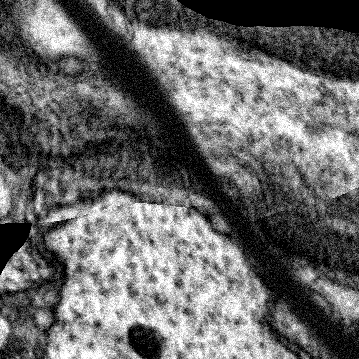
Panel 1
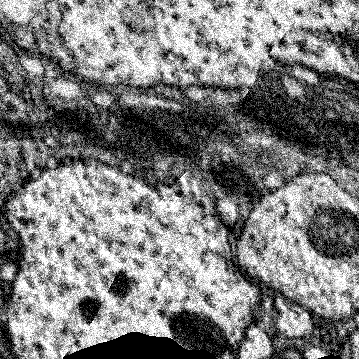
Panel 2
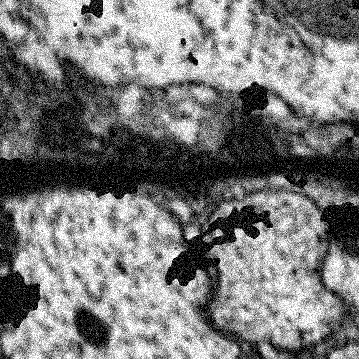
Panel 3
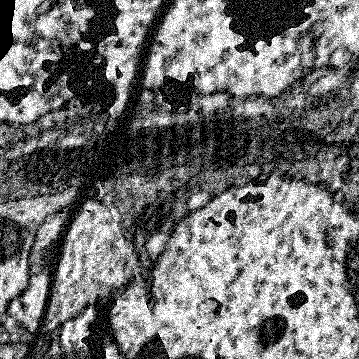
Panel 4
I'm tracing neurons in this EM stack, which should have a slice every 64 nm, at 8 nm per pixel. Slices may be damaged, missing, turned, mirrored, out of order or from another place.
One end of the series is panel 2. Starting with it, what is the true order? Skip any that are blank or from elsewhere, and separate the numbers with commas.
2, 4, 1, 3

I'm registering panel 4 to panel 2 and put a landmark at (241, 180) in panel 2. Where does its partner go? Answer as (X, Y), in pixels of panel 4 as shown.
(142, 221)

